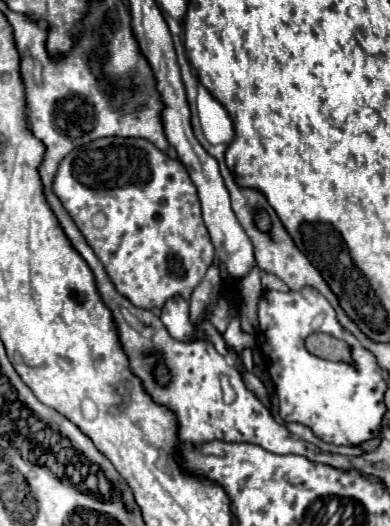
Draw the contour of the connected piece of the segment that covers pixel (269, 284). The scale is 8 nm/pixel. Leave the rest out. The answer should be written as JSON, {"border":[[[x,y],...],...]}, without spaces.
{"border":[[[262,272],[260,274],[260,280],[262,280],[262,288],[264,290],[282,290],[282,292],[288,290],[288,286],[280,278],[276,278],[276,276],[268,274],[268,272]]]}

